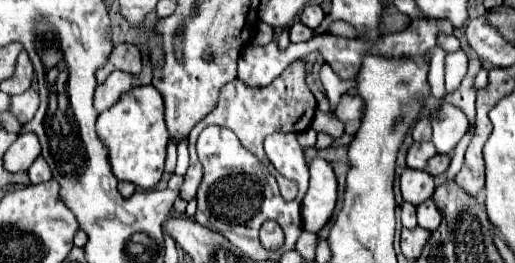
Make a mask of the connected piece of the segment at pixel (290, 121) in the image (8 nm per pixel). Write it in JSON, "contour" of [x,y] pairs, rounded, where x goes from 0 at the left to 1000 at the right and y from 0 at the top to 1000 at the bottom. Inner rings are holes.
{"contour":[[[575,224],[571,240],[563,240],[551,278],[544,293],[536,293],[524,323],[517,331],[485,331],[478,323],[474,308],[466,300],[454,300],[447,308],[443,323],[435,323],[435,338],[427,338],[427,376],[423,376],[423,399],[419,414],[400,445],[392,452],[373,498],[369,498],[369,521],[365,521],[365,567],[369,567],[369,635],[365,635],[365,658],[357,673],[357,696],[350,711],[350,749],[357,764],[373,764],[381,749],[381,726],[384,726],[384,703],[392,688],[392,627],[381,597],[381,529],[388,513],[388,498],[404,475],[431,475],[431,483],[443,483],[447,498],[458,506],[458,521],[466,529],[466,544],[489,574],[517,635],[532,643],[528,620],[520,612],[513,567],[509,567],[509,544],[513,529],[524,513],[524,506],[586,506],[594,498],[602,475],[606,475],[606,452],[610,452],[610,430],[614,430],[614,376],[610,361],[598,346],[594,316],[590,316],[590,285],[594,285],[594,255],[590,255],[590,232],[586,224]]]}

